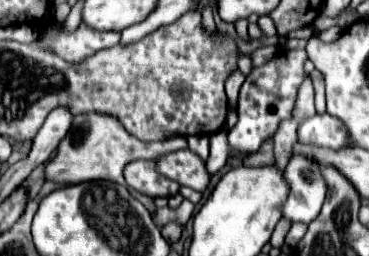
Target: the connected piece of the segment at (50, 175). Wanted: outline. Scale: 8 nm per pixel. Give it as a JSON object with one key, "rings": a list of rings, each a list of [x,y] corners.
{"rings":[[[88,113],[88,115],[76,115],[72,129],[64,137],[62,145],[58,147],[58,153],[54,159],[48,161],[44,169],[44,181],[52,181],[58,185],[76,185],[84,181],[116,181],[124,183],[122,171],[128,163],[136,159],[156,159],[158,155],[176,151],[188,147],[186,139],[170,139],[170,141],[152,141],[146,143],[134,135],[130,135],[118,119],[112,119],[110,115],[98,115],[98,113]]]}

